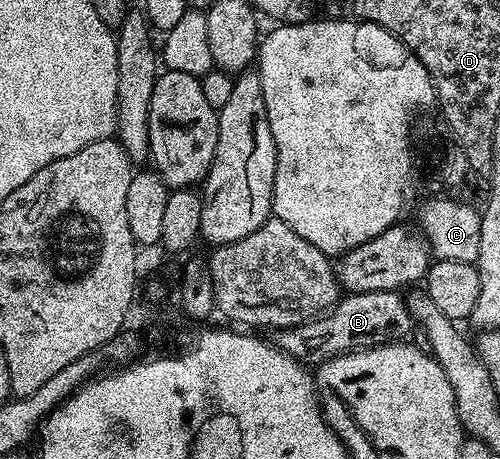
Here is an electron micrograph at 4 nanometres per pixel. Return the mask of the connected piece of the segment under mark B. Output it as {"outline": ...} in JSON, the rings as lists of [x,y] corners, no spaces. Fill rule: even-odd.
{"outline":[[[368,291],[343,296],[329,313],[291,329],[279,329],[276,344],[288,355],[310,367],[331,361],[341,353],[355,349],[373,349],[376,345],[398,343],[411,332],[412,318],[403,294],[398,291]]]}

